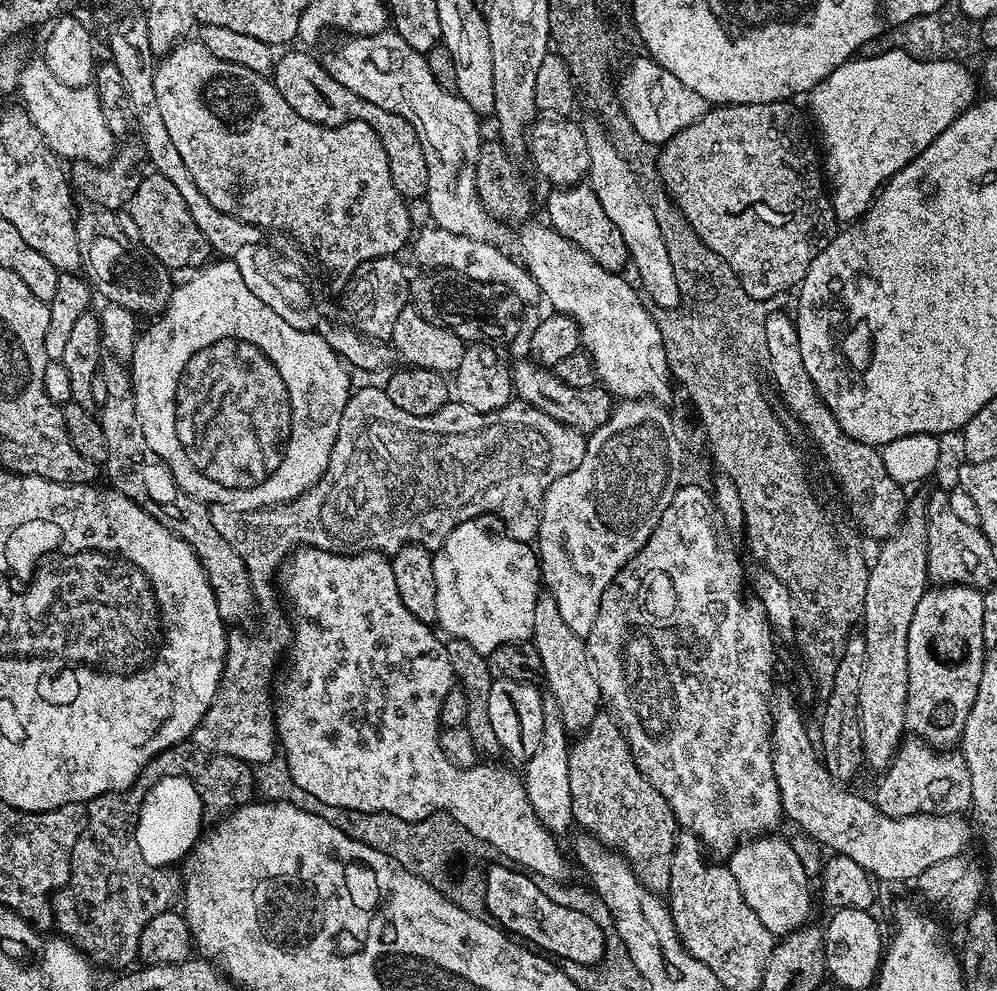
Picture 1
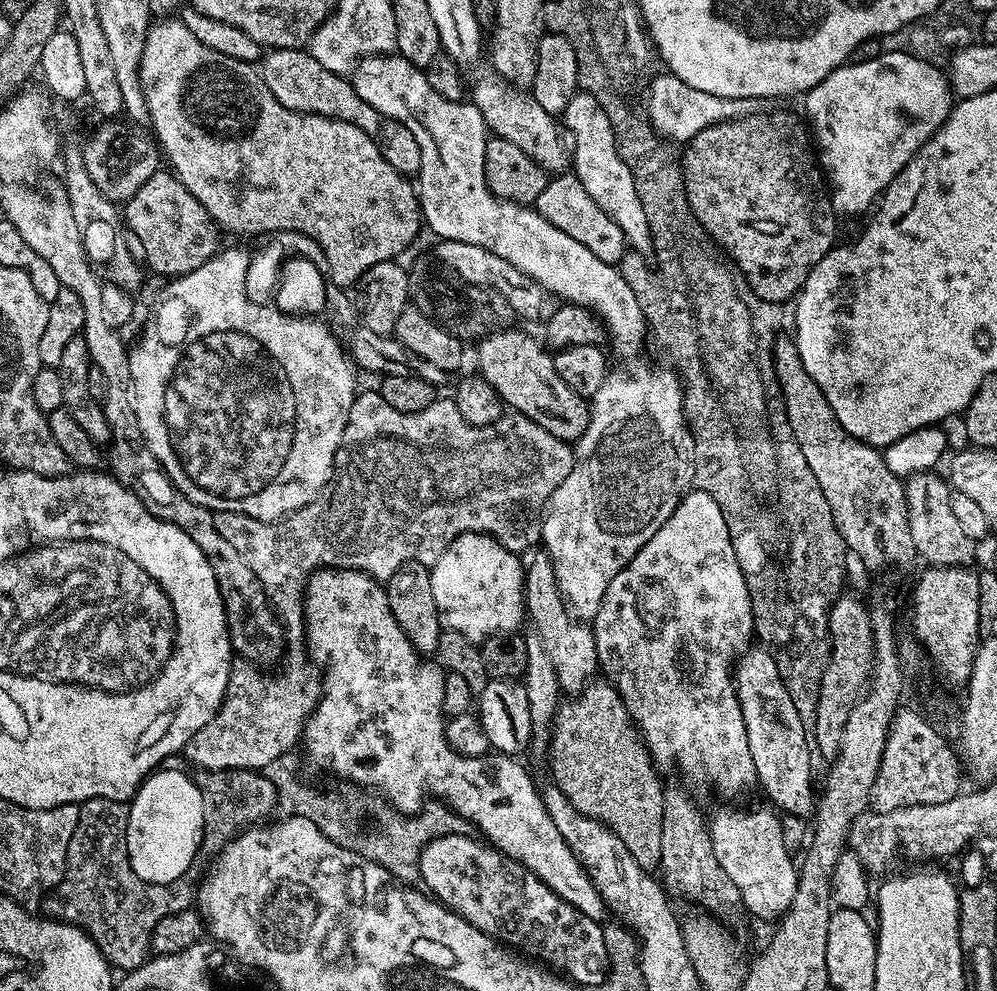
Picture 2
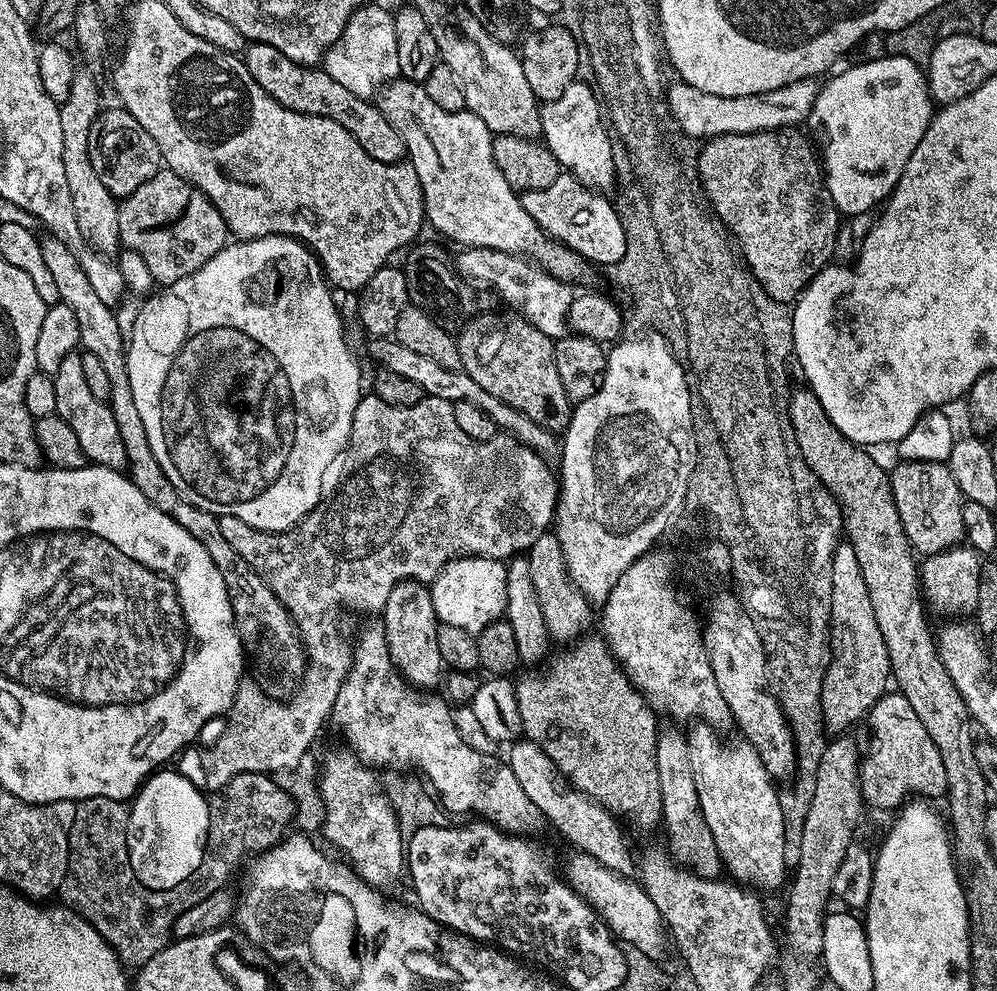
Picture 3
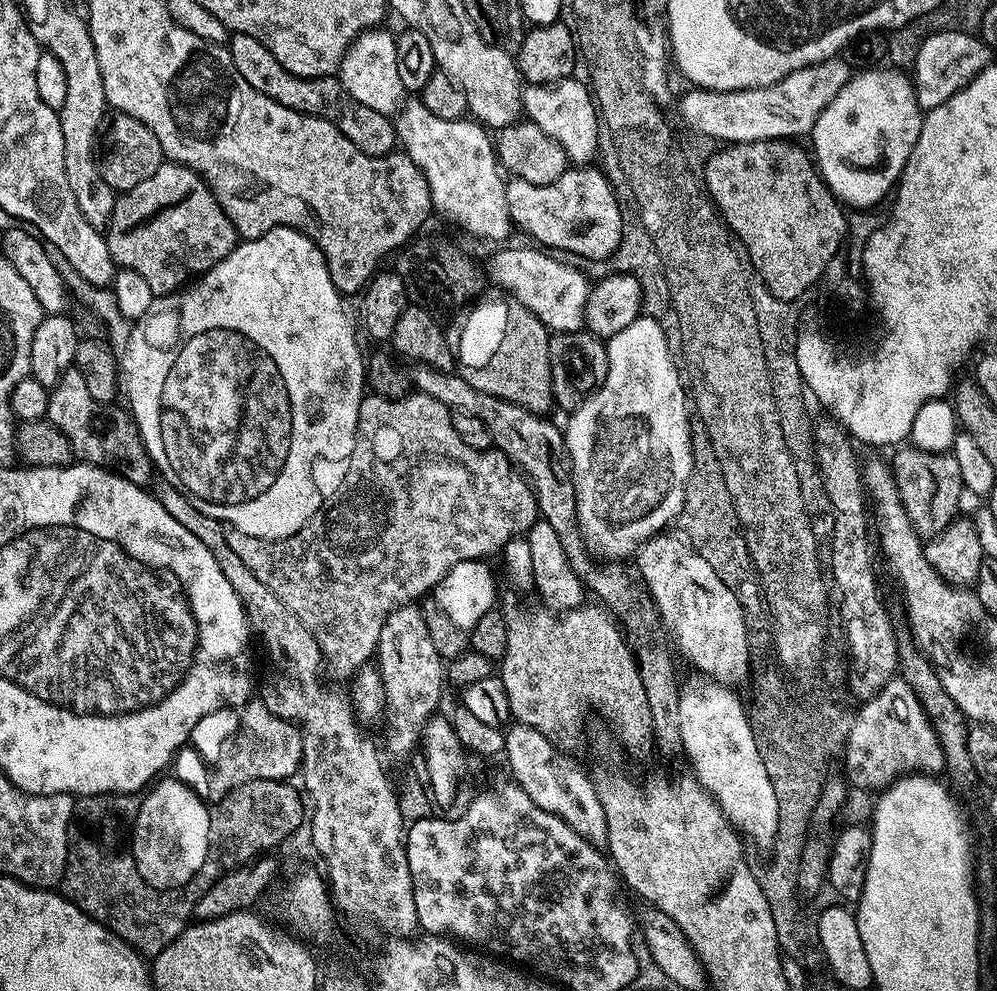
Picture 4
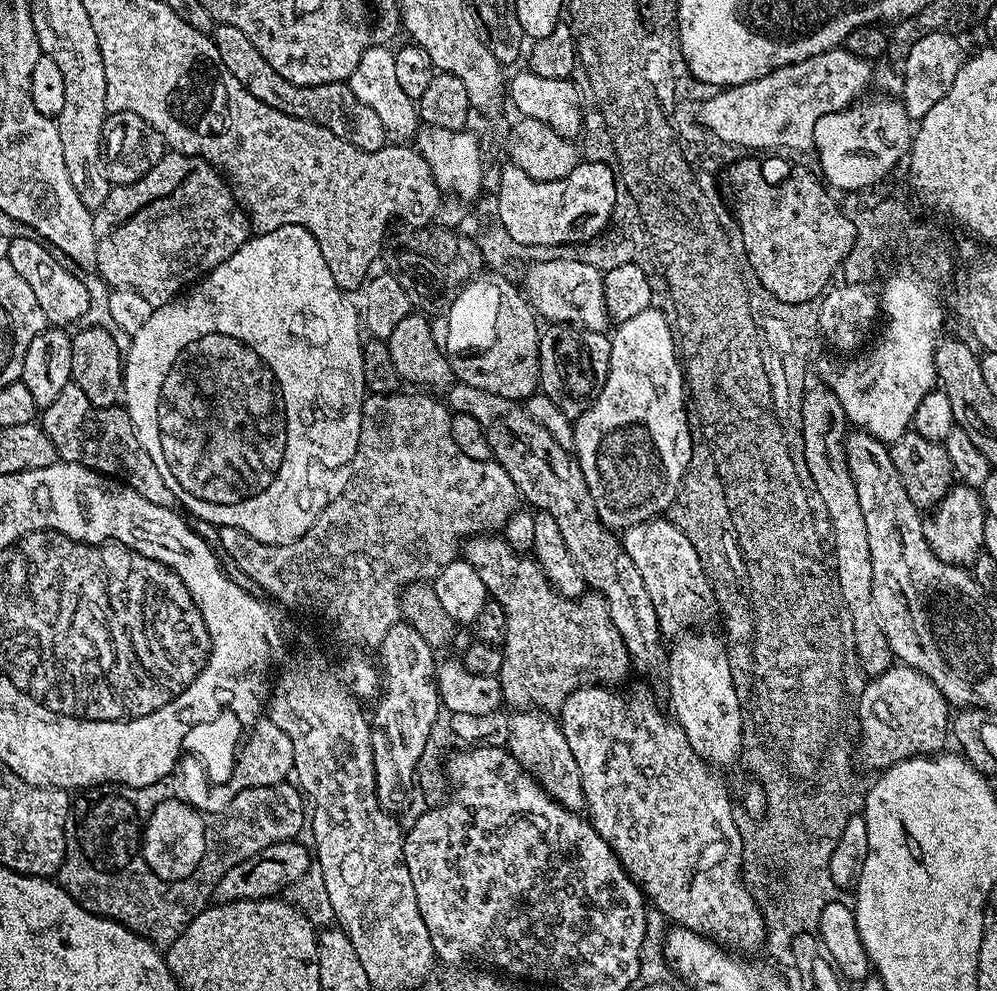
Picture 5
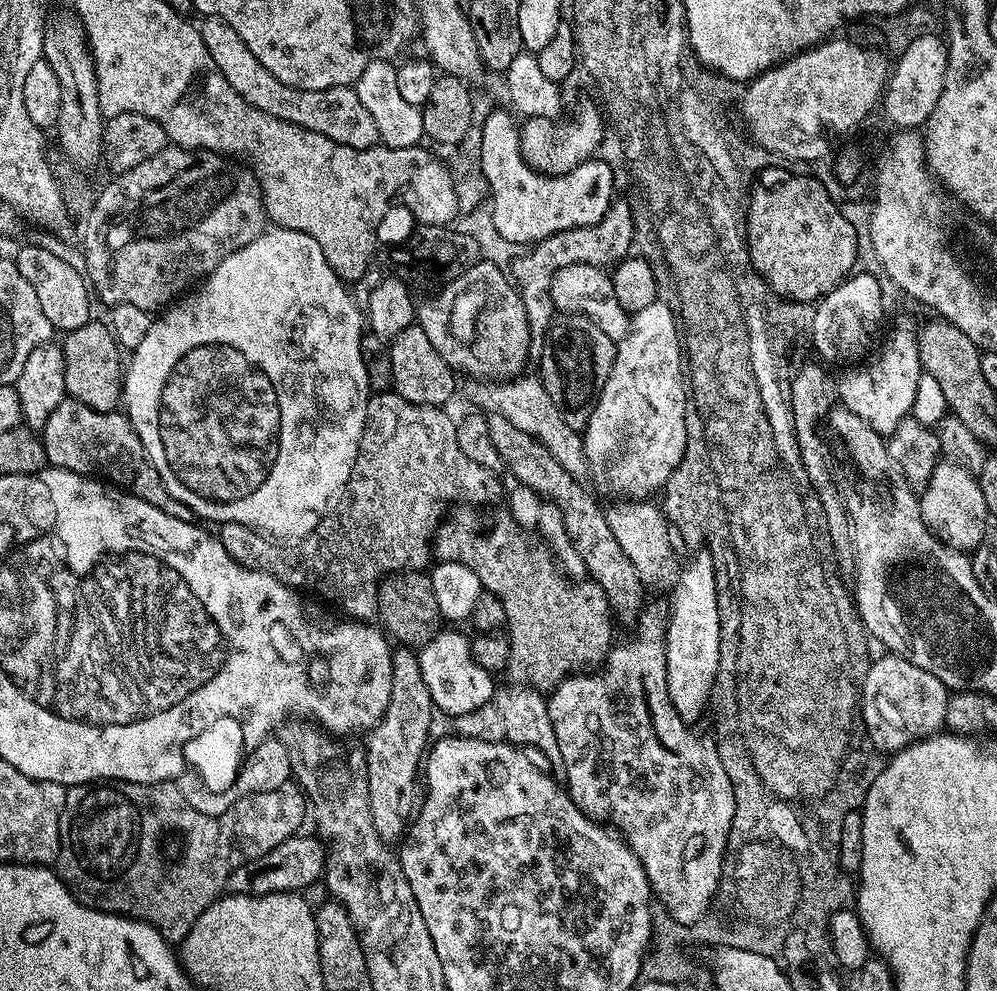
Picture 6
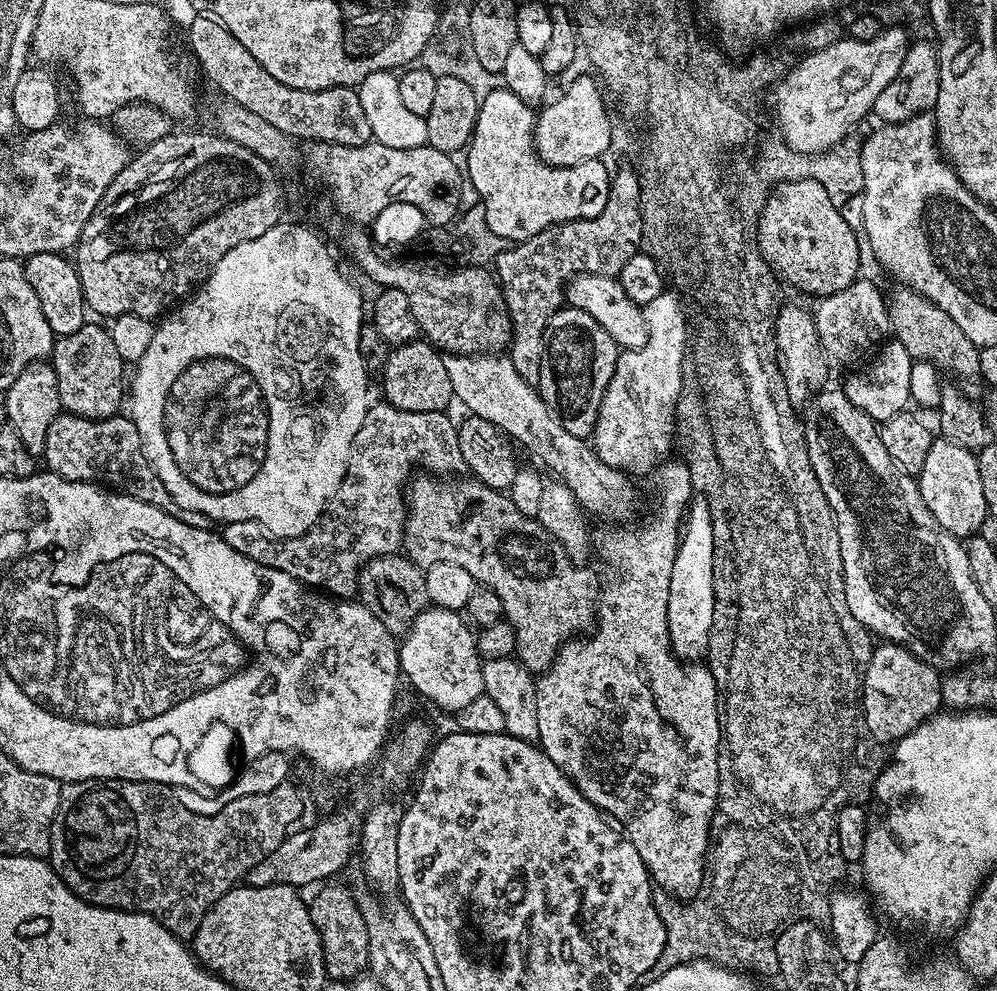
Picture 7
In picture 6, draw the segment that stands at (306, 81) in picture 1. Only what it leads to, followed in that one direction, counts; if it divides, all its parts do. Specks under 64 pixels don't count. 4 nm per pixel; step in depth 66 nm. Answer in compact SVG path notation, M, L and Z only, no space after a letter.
M209 16L199 21L202 42L206 42L206 50L210 50L210 58L222 70L226 82L234 86L234 90L250 106L270 114L274 118L282 118L294 126L302 126L306 130L314 130L318 134L326 134L326 138L334 138L334 142L342 142L346 146L354 146L358 150L375 148L380 144L378 125L366 106L362 106L362 98L358 98L355 87L331 88L330 90L298 90L294 86L286 86L250 54L246 42L234 34L234 30L217 16Z

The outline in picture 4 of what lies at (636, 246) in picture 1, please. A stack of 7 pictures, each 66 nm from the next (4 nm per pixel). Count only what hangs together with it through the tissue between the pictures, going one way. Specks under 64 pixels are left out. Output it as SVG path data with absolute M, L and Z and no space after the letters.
M569 78L556 84L528 84L522 92L522 112L562 150L576 166L588 166L597 159L599 146L599 118L589 85L583 79Z

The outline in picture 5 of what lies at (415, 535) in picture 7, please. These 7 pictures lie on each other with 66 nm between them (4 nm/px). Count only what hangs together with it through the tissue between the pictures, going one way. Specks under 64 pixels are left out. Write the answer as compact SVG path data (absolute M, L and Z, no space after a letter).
M481 534L479 536L470 536L462 545L463 559L468 561L470 566L474 566L474 570L478 570L478 578L482 578L482 582L488 588L488 594L491 599L496 600L502 606L502 610L506 610L506 638L502 645L504 649L504 661L502 662L502 670L499 674L500 689L504 695L504 704L516 710L536 709L543 710L549 714L559 713L560 707L566 702L566 698L574 690L586 688L589 686L620 686L620 683L627 678L628 672L632 668L632 660L628 656L628 651L624 645L622 634L618 634L618 630L614 626L614 622L610 622L610 610L606 606L606 602L598 593L591 590L585 591L583 596L575 598L570 596L560 596L548 584L546 574L540 569L535 559L531 555L515 552L507 542L504 541L503 535L500 534Z

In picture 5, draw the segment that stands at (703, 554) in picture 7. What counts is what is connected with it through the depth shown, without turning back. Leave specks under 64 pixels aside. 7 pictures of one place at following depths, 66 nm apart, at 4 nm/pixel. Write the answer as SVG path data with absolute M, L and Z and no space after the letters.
M692 630L687 634L681 635L679 639L671 645L670 651L668 653L668 671L666 673L666 681L668 680L668 696L672 699L672 712L671 715L674 717L677 724L679 724L680 729L686 734L686 738L690 742L690 746L694 746L696 753L707 760L709 764L713 766L721 766L720 764L732 764L741 759L741 748L743 746L743 736L742 736L742 718L740 717L738 696L734 690L734 682L731 681L731 670L730 662L728 661L728 653L726 651L725 645L722 643L721 637L715 636L712 632L698 632L702 630Z

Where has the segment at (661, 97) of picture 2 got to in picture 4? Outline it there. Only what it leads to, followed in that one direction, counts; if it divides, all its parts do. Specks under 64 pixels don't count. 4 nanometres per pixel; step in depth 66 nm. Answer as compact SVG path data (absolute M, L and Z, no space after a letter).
M833 58L830 60L823 60L814 66L806 66L802 70L794 70L794 74L786 74L786 78L782 78L778 82L774 82L770 86L762 86L761 88L751 88L750 90L730 90L729 92L715 92L709 88L693 87L692 92L688 92L684 97L679 97L678 100L678 115L685 125L693 133L699 134L701 137L709 136L712 140L724 140L720 142L727 142L728 144L749 144L750 142L762 142L763 140L786 140L791 141L793 138L800 138L796 136L807 137L812 131L814 122L818 118L818 114L822 114L822 110L826 108L828 103L834 98L834 94L838 94L838 90L842 90L842 86L846 86L850 69L848 63L842 58Z

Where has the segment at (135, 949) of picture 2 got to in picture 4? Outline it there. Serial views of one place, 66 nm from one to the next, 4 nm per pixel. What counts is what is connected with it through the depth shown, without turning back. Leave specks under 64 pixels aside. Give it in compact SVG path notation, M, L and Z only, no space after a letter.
M112 794L82 796L76 800L76 809L72 811L72 826L68 830L68 861L64 867L62 892L89 918L106 926L141 956L155 958L188 927L199 898L210 886L208 880L198 880L194 876L189 877L188 881L180 880L180 884L172 884L172 880L168 880L168 884L156 884L156 880L148 880L148 876L140 872L140 860L136 860L136 839L128 836L127 825L118 818L117 800Z

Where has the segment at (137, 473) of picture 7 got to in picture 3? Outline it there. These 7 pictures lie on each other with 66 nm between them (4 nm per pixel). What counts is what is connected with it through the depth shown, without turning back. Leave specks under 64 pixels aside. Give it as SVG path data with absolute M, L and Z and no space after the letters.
M79 351L66 354L62 366L52 376L54 382L54 398L56 399L56 415L65 420L66 425L74 430L78 443L88 464L97 464L115 472L124 472L128 467L126 446L122 446L122 433L118 430L118 422L114 422L112 408L105 401L94 398L86 377L82 374L82 355Z

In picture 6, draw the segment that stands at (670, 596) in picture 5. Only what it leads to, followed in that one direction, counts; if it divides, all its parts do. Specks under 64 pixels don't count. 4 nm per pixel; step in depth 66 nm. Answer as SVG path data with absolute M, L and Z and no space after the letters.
M634 498L631 500L624 500L622 501L624 503L618 504L612 508L608 508L605 511L605 516L607 518L607 522L609 523L610 530L613 531L614 538L618 541L618 546L622 546L622 550L626 553L626 558L630 560L632 565L635 568L635 572L639 576L639 580L642 584L644 584L645 587L651 588L651 586L654 586L656 588L666 588L669 589L670 587L673 587L679 577L679 569L680 569L680 562L677 562L676 556L673 552L673 550L670 548L670 544L672 542L672 536L670 532L672 533L672 526L668 519L666 518L666 515L664 515L663 509L656 503L656 505L652 504L653 501L647 500L647 499L640 499L640 498Z

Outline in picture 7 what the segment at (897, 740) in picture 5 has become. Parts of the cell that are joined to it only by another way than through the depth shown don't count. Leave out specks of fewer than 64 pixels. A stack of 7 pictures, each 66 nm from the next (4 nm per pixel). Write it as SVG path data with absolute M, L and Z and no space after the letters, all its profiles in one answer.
M880 642L875 645L870 658L869 669L864 678L864 721L868 735L873 741L901 740L910 734L924 720L941 711L941 673L928 661L918 658L901 644Z

